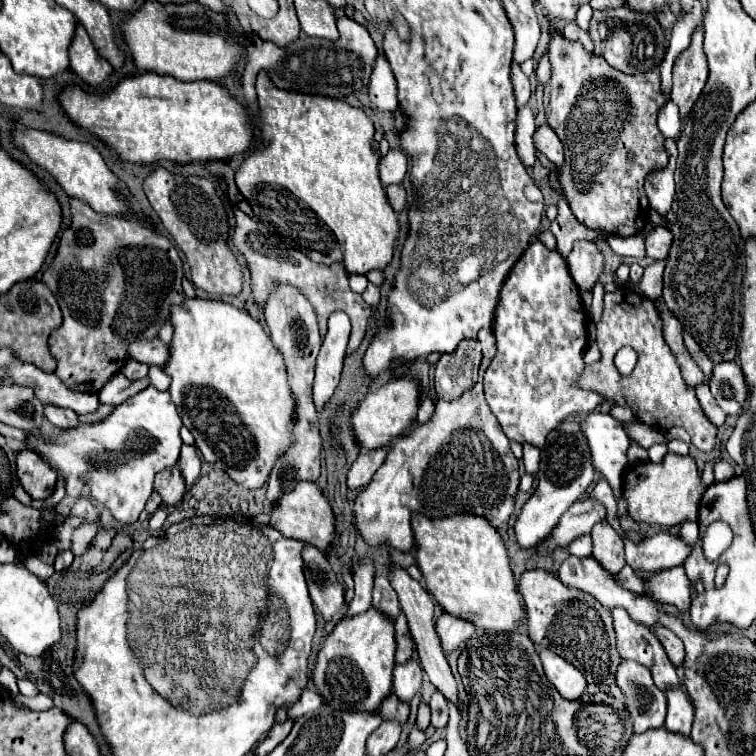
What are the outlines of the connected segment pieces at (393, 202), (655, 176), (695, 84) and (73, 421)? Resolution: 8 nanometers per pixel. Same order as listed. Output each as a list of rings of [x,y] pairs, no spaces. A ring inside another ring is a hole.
[[[386,186],[386,198],[394,212],[400,212],[406,202],[406,192],[402,186]]]
[[[666,140],[666,152],[670,156],[668,166],[662,170],[648,172],[646,182],[644,182],[644,190],[650,200],[650,208],[654,208],[662,216],[666,216],[666,212],[670,210],[672,200],[674,200],[674,168],[676,168],[676,156],[678,156],[674,140]]]
[[[700,26],[692,36],[690,48],[686,48],[674,64],[674,72],[672,72],[674,88],[670,96],[672,96],[672,102],[680,108],[682,120],[692,110],[708,78],[708,66],[706,66],[706,54],[702,50],[702,40],[704,40],[704,30]]]
[[[44,404],[44,416],[58,428],[72,428],[78,424],[76,412],[68,408],[56,408],[54,404]]]

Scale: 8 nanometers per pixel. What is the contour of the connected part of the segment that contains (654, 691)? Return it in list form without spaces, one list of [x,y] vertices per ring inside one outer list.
[[[622,660],[616,670],[616,684],[626,694],[630,716],[634,718],[634,732],[640,732],[640,722],[646,728],[662,728],[666,712],[666,696],[656,688],[652,674],[642,664]]]

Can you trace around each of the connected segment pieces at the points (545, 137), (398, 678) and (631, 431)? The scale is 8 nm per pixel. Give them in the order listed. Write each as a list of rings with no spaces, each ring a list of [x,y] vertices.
[[[542,124],[542,126],[536,128],[536,132],[534,132],[534,148],[540,154],[544,154],[550,162],[554,162],[554,164],[562,164],[564,162],[562,142],[560,142],[556,132],[548,124]]]
[[[408,660],[406,664],[394,668],[392,692],[398,696],[398,700],[410,702],[412,696],[420,690],[420,684],[422,684],[422,668],[416,660]]]
[[[626,422],[626,424],[624,424],[624,430],[628,432],[630,444],[636,442],[636,444],[640,444],[642,448],[650,448],[650,446],[656,444],[656,442],[666,442],[664,436],[662,436],[662,432],[656,432],[654,428],[644,426],[644,424],[640,424],[640,422]]]

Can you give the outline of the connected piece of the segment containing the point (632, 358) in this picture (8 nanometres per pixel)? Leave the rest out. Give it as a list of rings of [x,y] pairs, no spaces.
[[[625,346],[617,352],[614,361],[620,373],[628,375],[634,369],[637,359],[637,353],[629,346]]]

